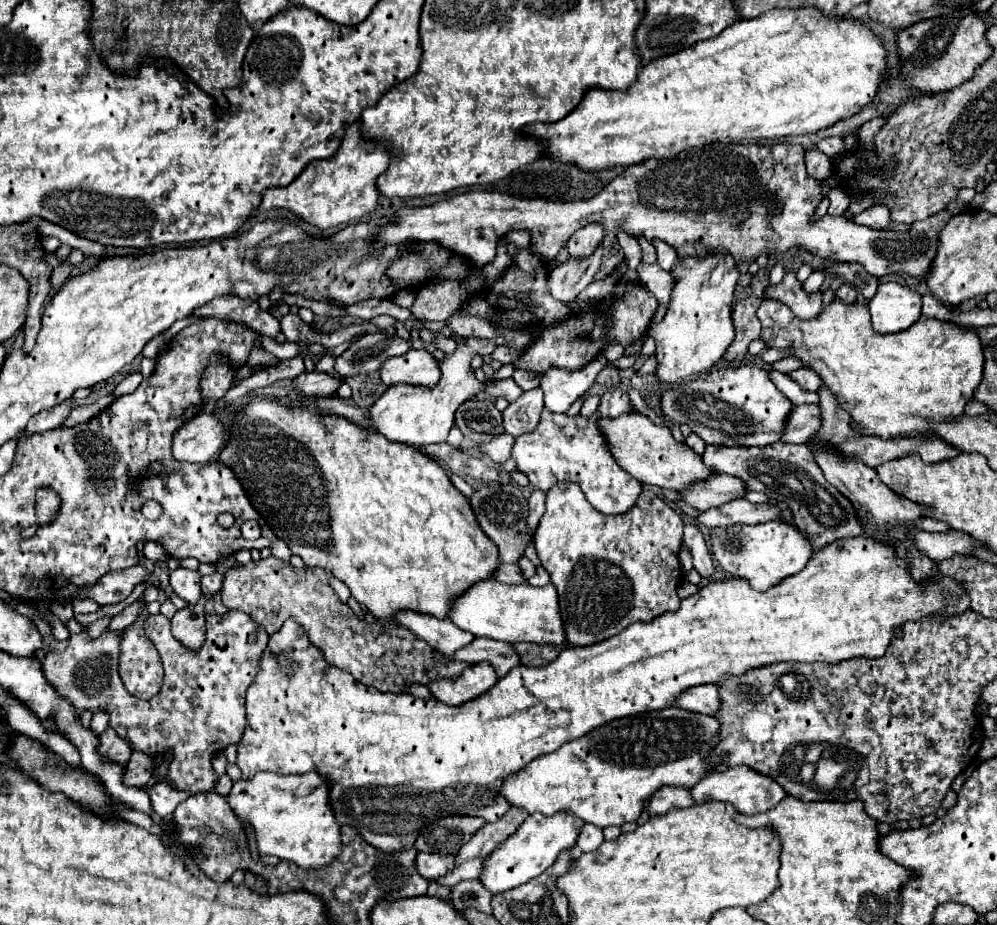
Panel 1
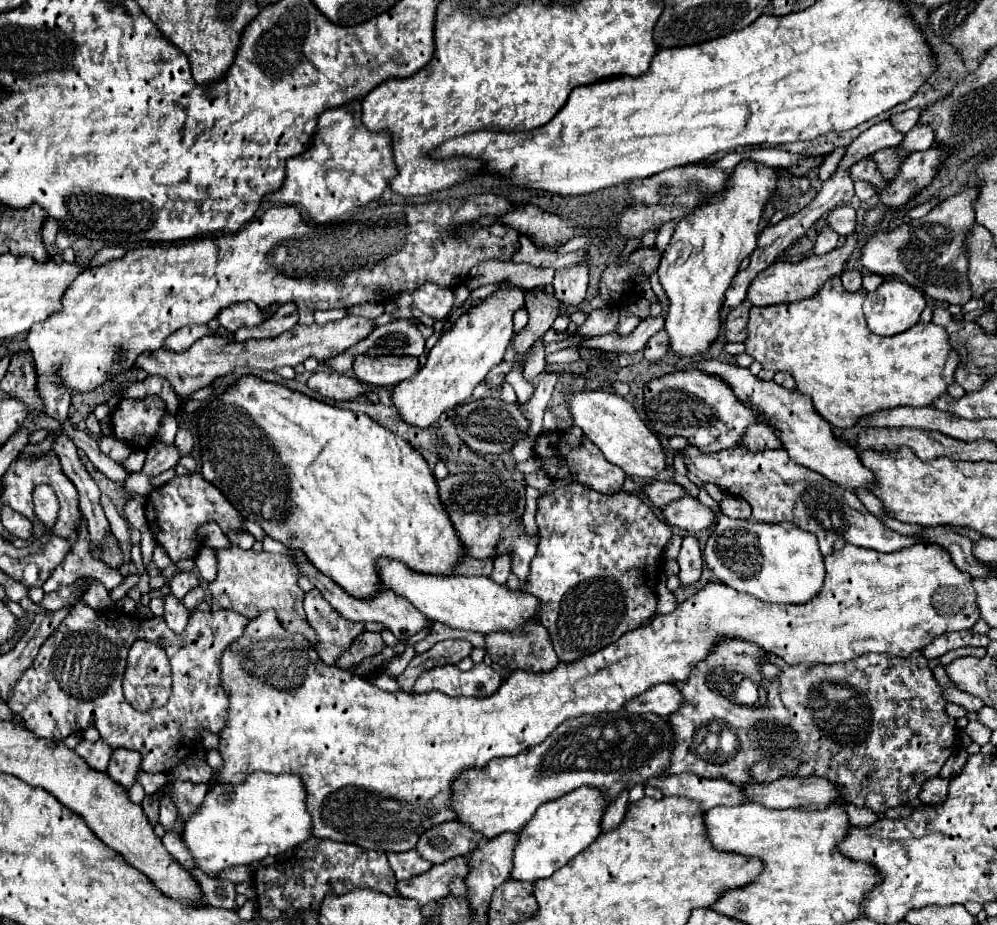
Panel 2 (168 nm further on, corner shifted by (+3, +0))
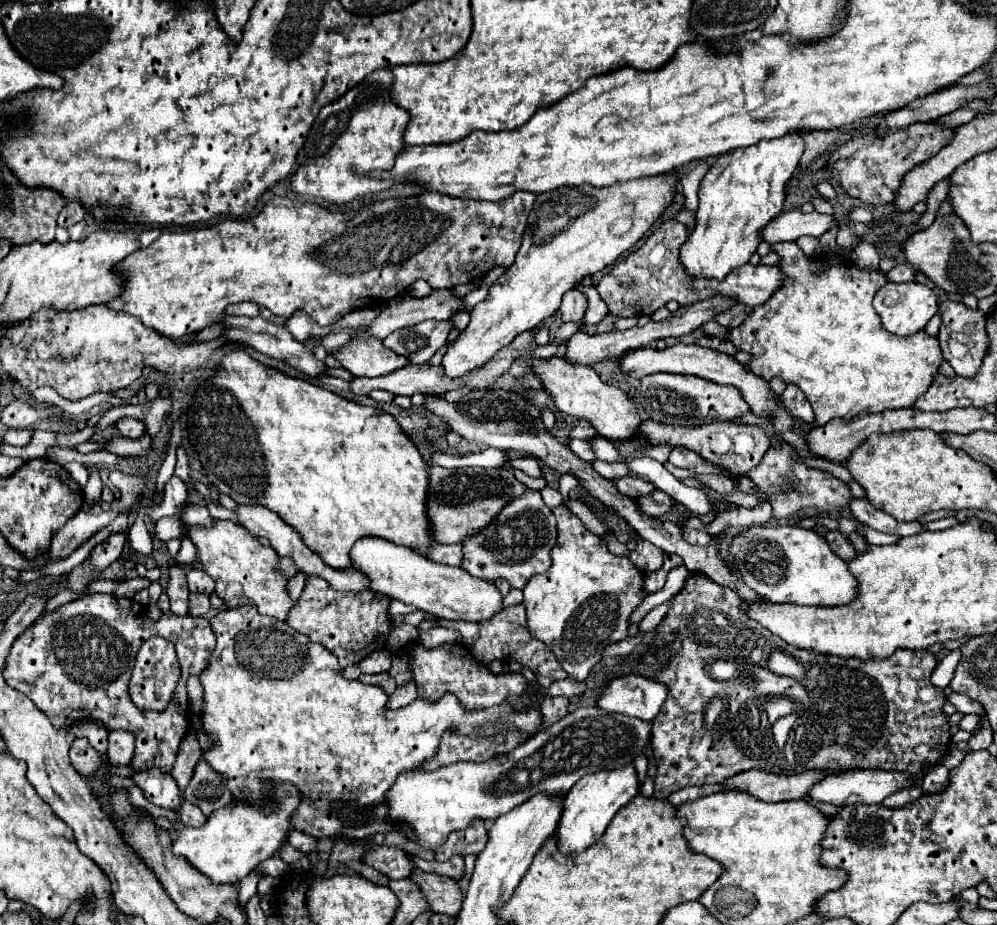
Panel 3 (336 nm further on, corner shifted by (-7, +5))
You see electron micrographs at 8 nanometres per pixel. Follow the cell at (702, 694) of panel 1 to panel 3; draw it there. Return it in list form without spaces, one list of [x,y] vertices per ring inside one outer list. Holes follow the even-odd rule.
[[[628,673],[624,677],[614,679],[602,697],[598,699],[598,707],[612,713],[634,715],[640,719],[654,719],[668,695],[668,687],[646,679],[638,673]]]

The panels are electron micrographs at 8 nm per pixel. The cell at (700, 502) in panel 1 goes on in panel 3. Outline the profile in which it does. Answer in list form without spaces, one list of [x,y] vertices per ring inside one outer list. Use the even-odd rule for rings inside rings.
[[[632,475],[622,477],[622,479],[614,479],[614,483],[616,483],[618,491],[622,491],[624,495],[634,497],[634,499],[638,499],[642,495],[650,495],[650,491],[656,491],[656,487],[650,481],[646,481],[642,477],[632,477]]]

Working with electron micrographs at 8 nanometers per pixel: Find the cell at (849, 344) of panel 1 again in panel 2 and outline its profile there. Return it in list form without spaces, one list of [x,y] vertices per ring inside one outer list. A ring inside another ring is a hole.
[[[838,276],[830,278],[820,292],[816,292],[812,298],[806,300],[798,300],[792,304],[774,304],[774,306],[762,306],[762,308],[752,308],[750,310],[750,320],[748,320],[748,338],[744,340],[746,344],[746,354],[752,356],[756,362],[762,364],[764,370],[772,370],[772,372],[788,372],[792,374],[794,382],[796,382],[796,392],[808,396],[816,408],[816,412],[834,428],[852,428],[852,424],[856,424],[856,420],[860,416],[868,416],[872,412],[880,412],[880,410],[888,410],[888,408],[896,408],[896,406],[930,406],[932,400],[936,400],[936,396],[942,396],[946,392],[946,388],[954,382],[954,370],[958,364],[958,356],[950,350],[946,354],[946,332],[944,328],[936,326],[936,324],[916,324],[916,328],[910,328],[908,332],[902,332],[900,336],[892,336],[892,338],[884,338],[884,336],[876,336],[874,332],[870,332],[866,318],[862,314],[862,302],[866,298],[866,290],[860,288],[858,292],[846,292],[842,288],[842,282]]]

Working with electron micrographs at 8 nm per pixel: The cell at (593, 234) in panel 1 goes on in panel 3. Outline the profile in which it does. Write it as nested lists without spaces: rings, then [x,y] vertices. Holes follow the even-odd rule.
[[[572,289],[568,291],[564,297],[562,297],[562,305],[560,305],[560,315],[564,321],[578,321],[582,323],[582,315],[588,307],[588,297],[578,291],[578,289]]]

